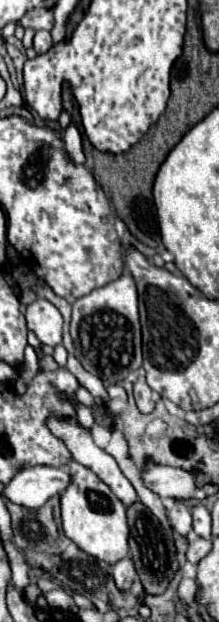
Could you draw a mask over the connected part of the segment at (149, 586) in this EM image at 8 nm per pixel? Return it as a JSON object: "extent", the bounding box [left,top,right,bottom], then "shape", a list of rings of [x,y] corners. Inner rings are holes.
{"extent":[128,501,178,595],"shape":[[[140,501],[128,507],[128,525],[130,525],[130,553],[138,579],[146,595],[160,595],[168,589],[168,583],[174,579],[178,571],[176,545],[172,533],[166,533],[166,529],[160,527],[158,519],[150,513],[150,509],[146,509]]]}

